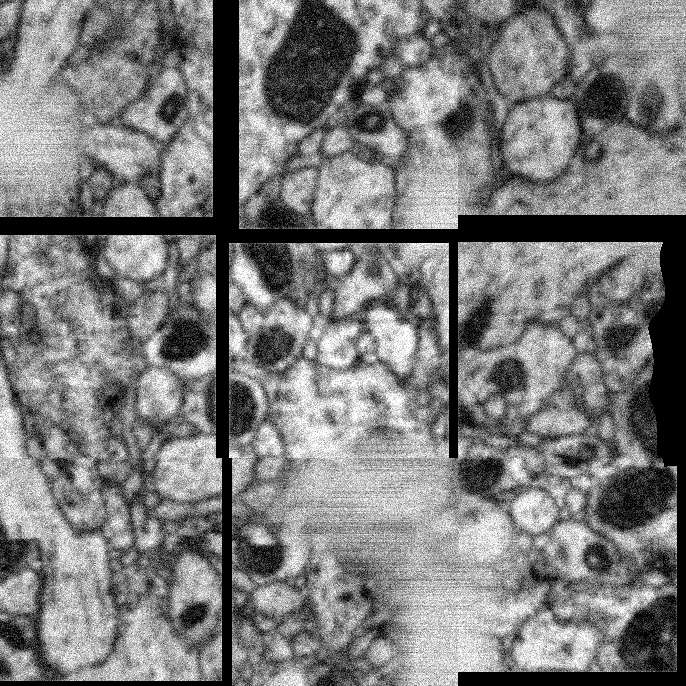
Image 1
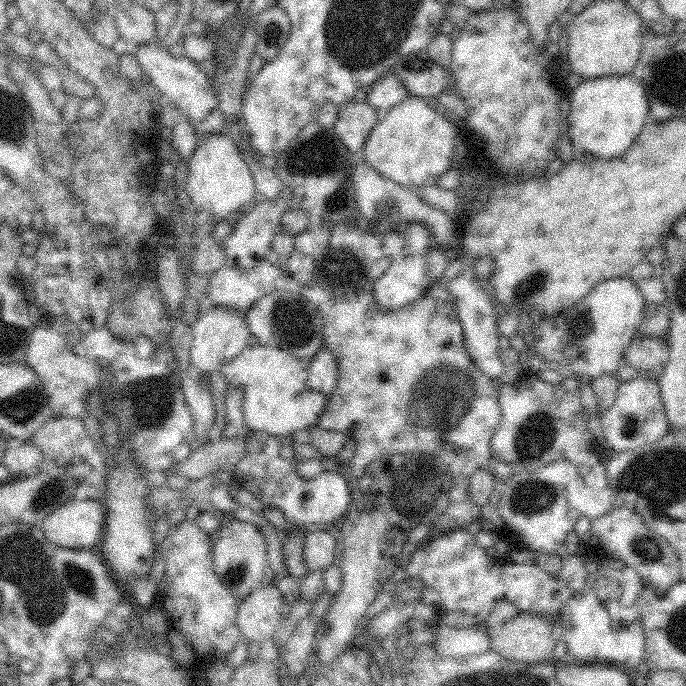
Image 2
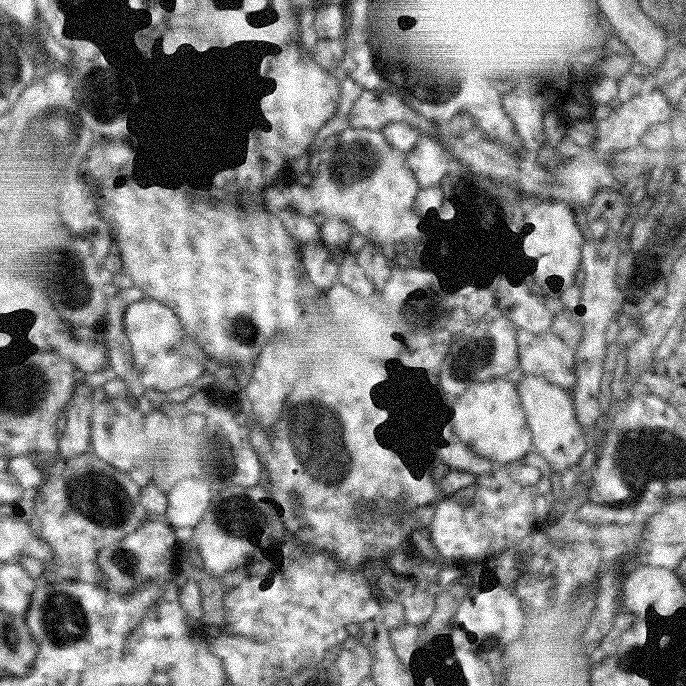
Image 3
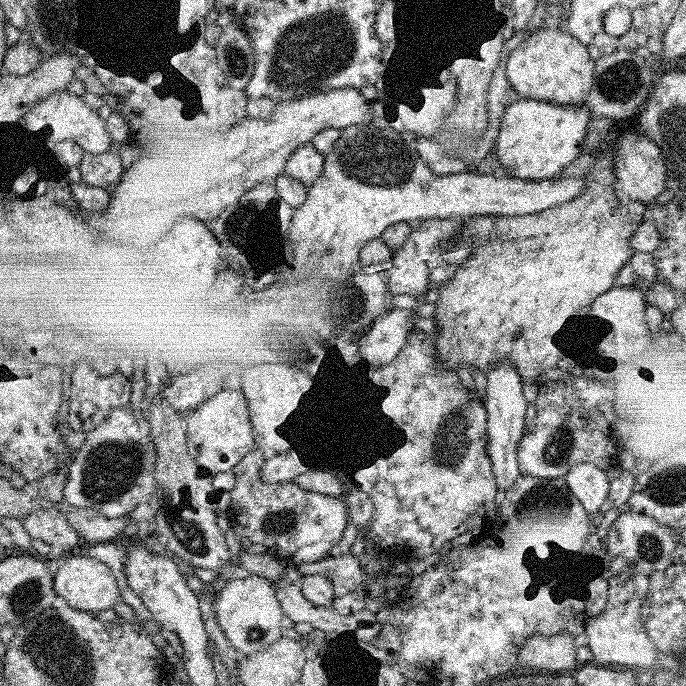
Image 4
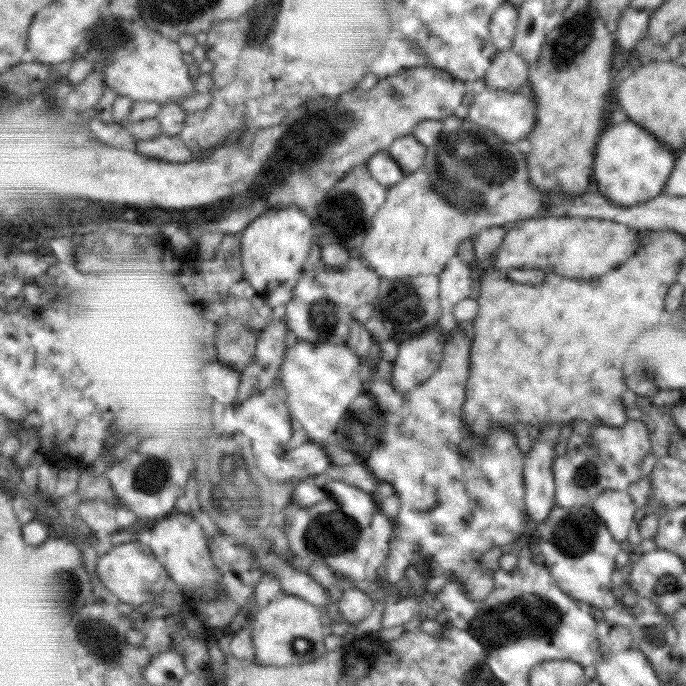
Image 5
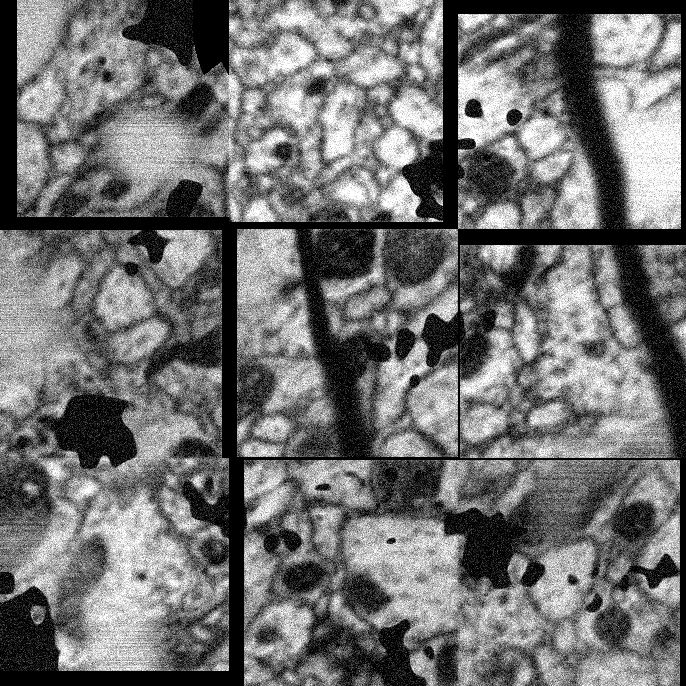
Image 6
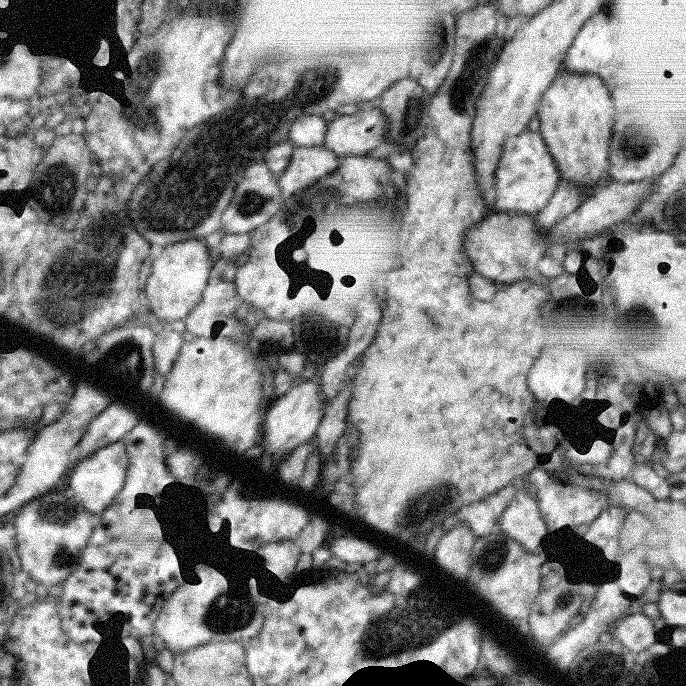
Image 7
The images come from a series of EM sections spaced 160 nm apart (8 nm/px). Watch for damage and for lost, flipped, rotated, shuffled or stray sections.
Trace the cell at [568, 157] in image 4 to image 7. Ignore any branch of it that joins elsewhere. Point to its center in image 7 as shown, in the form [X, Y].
[527, 178]

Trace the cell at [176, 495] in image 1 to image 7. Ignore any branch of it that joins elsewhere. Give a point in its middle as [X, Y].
[214, 395]

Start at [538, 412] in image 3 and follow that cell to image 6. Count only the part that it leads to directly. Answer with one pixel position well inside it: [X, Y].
[125, 299]

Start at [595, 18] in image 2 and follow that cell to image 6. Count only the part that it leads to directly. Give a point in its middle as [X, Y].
[452, 404]

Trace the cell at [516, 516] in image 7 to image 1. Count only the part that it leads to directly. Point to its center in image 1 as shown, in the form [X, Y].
[535, 513]

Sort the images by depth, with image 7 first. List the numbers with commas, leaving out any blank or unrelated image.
7, 6, 5, 4, 3, 2, 1

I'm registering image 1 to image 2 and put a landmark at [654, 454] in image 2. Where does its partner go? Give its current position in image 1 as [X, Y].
[620, 480]

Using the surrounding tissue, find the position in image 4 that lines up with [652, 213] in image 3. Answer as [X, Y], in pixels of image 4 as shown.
[88, 223]

